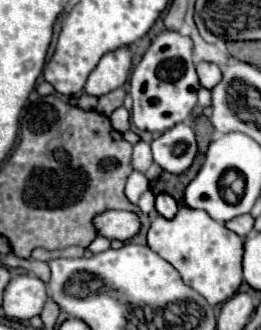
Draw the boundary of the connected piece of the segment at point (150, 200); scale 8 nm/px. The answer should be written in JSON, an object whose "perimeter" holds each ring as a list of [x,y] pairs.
{"perimeter":[[[151,190],[145,192],[145,194],[141,196],[141,200],[137,202],[137,206],[141,208],[141,212],[143,212],[150,220],[155,218],[155,196]]]}

